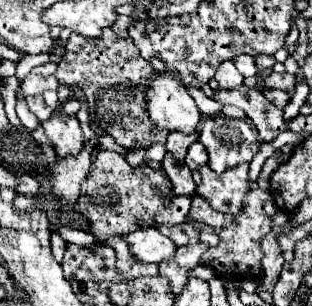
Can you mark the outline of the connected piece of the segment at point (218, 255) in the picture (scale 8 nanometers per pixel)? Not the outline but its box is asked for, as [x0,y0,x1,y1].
[192,189,272,279]

